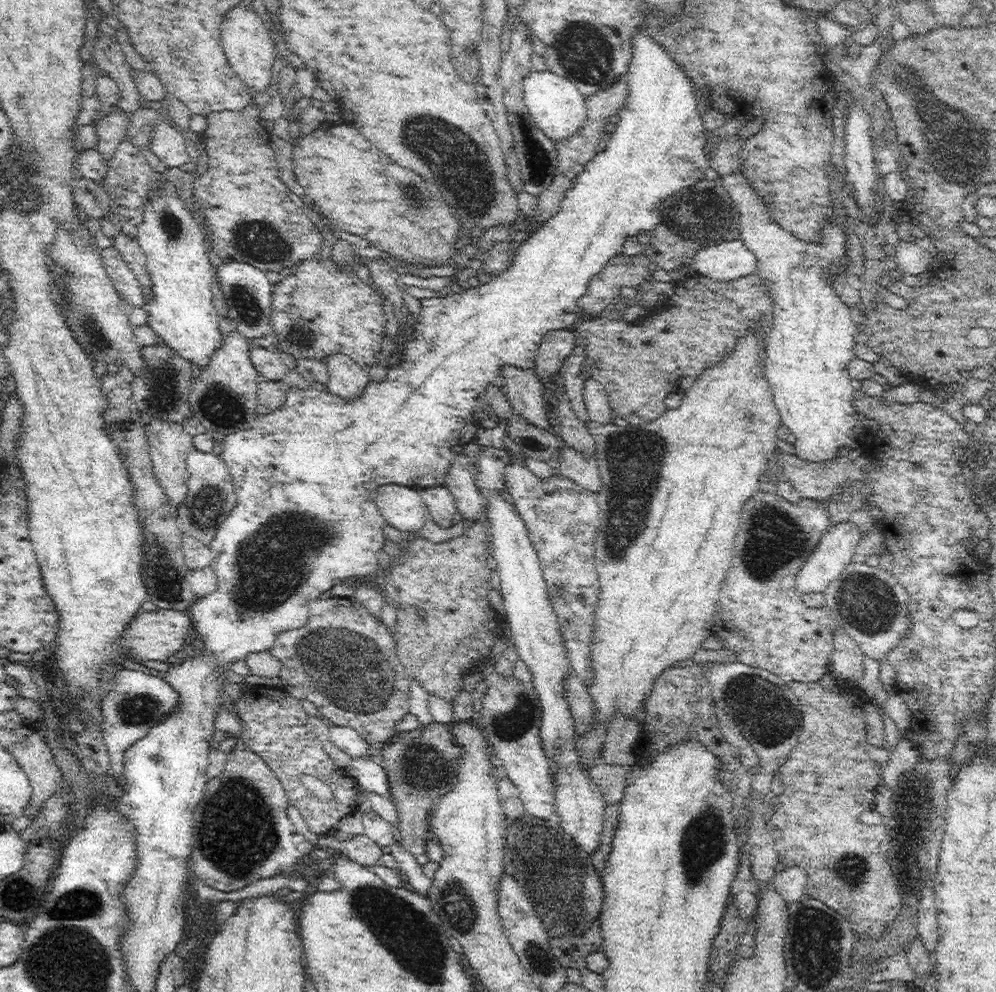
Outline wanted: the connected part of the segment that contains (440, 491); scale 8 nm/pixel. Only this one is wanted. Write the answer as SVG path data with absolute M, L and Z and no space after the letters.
M445 487L418 489L423 503L427 506L429 519L436 523L440 530L450 530L457 512L455 500Z

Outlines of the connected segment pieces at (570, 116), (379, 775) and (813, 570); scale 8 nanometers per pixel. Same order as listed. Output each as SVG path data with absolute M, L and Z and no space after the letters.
M531 69L523 80L523 102L534 124L553 142L575 136L588 119L585 96L567 78L550 72Z
M353 759L349 773L356 780L357 787L361 788L364 795L374 792L382 798L392 798L388 771L378 759Z
M852 520L832 523L822 533L814 550L805 560L800 572L798 572L798 578L796 578L798 589L803 593L823 593L829 584L841 575L841 572L848 566L852 558L854 558L856 548L858 548L858 542L862 540L862 536L865 536L862 526L856 524L856 522L852 522Z

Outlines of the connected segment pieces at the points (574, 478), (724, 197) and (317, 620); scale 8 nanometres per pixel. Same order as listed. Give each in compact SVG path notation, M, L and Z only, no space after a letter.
M566 446L562 447L560 454L556 466L561 475L581 488L597 494L601 488L602 476L598 471L596 458L586 461L578 452Z
M705 178L694 185L687 186L682 191L671 194L667 199L663 200L660 215L660 222L649 232L650 243L645 246L645 251L652 263L668 271L692 265L696 259L698 250L709 244L732 240L734 234L736 234L736 230L739 228L738 207L732 201L728 189L724 187L720 178L713 180Z
M354 597L320 598L310 603L308 622L300 628L278 636L271 653L280 659L280 678L285 685L298 686L312 701L320 717L332 720L335 726L353 728L368 744L389 744L400 733L398 724L410 712L410 684L412 676L404 668L392 634L384 624L378 624L362 603Z

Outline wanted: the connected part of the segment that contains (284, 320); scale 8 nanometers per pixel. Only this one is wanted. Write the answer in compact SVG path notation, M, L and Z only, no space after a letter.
M314 258L305 261L300 266L288 268L280 272L281 280L272 288L272 325L278 340L278 345L298 357L324 358L329 352L342 351L354 357L362 367L379 363L374 354L380 352L382 332L386 320L382 315L382 306L375 285L364 284L353 272L341 272L331 266L330 259L319 262Z

